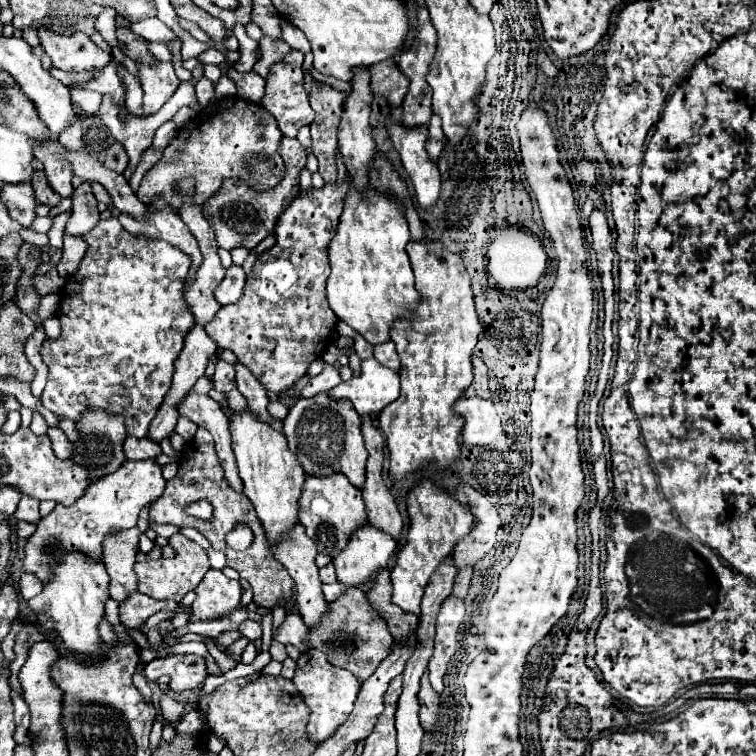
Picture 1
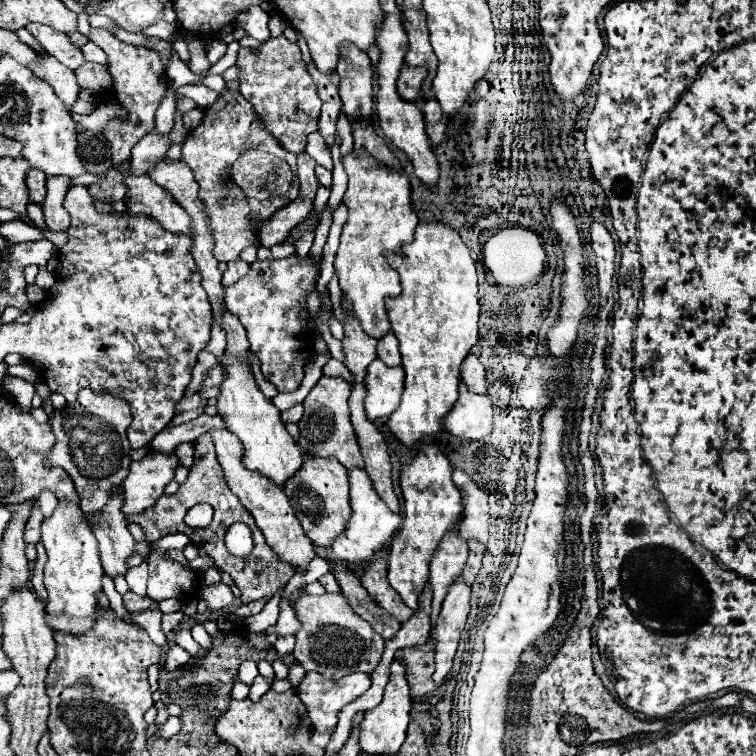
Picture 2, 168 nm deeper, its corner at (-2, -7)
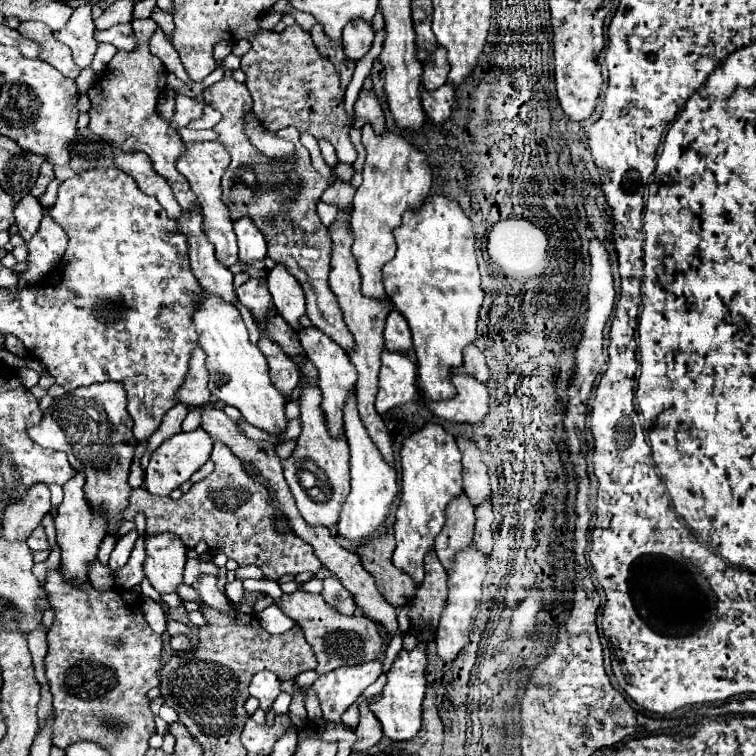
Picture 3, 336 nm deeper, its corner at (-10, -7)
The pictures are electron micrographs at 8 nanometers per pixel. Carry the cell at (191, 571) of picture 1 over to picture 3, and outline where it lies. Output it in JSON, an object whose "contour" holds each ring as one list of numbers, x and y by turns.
{"contour":[[155,534,145,538,145,562,143,570,151,586,159,594,175,592,177,584,183,582,183,566,187,560,187,548,179,536]]}

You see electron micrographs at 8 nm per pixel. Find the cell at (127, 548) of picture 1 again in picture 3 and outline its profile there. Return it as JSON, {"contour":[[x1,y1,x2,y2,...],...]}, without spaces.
{"contour":[[103,382,103,384,91,384,91,386,81,386,73,392,63,394,61,398,53,400,53,406,49,406,43,412,43,418,39,424,31,426,27,432,31,436,31,440,35,440,37,444,45,446,45,448,55,448,55,450,63,450,69,456,69,464,77,470,83,472,87,478,85,484,85,494,87,500,93,506,101,506,107,512,107,520,109,520,109,534,115,534,117,526,123,522,121,512,129,502,131,496,131,486,127,484,127,476,129,476,129,466,133,462,133,452,135,452,135,436,133,436,133,420,129,416,129,412,125,410,127,406,127,398,125,398,125,388,119,382]]}

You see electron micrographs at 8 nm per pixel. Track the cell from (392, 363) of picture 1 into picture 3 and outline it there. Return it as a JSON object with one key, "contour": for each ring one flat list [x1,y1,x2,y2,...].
{"contour":[[391,310,387,316,385,346,387,346,387,350,393,350,393,352,401,352,405,348,411,348,409,324,397,310]]}

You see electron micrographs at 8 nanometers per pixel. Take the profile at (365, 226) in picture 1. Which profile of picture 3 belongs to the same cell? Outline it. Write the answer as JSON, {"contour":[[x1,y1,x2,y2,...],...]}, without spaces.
{"contour":[[365,124,361,140,367,150,367,160,363,166,363,184,357,188,353,200,353,254,363,278,363,294,369,298,385,298,381,266,385,266,397,250,393,230,401,224,407,208,419,208,427,198,431,188,431,166,427,162,427,154,417,150,397,132,385,130,383,134,375,134,375,130]]}

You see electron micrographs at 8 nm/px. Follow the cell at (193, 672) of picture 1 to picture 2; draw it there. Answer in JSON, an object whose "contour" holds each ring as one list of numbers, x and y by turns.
{"contour":[[173,644,167,652,167,660,163,664,163,672,171,672,171,674,177,674,181,668,185,668,187,664,191,662,191,654,185,652,181,646]]}

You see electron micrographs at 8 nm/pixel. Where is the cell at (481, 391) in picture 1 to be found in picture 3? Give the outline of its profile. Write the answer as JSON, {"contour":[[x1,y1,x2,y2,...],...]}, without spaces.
{"contour":[[469,344,465,350,463,350,463,364,459,366,459,372,467,372,469,376,477,378,479,382,487,382,489,378,489,370,487,370,487,364,485,364,485,356,483,352,477,350,477,346]]}

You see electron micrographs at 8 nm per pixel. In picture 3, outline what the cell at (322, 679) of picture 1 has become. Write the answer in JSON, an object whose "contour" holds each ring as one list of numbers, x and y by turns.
{"contour":[[381,660,361,662,355,666,343,666,319,676,313,690,319,696,323,718,339,724,341,714,363,694,363,690,373,684,383,670]]}

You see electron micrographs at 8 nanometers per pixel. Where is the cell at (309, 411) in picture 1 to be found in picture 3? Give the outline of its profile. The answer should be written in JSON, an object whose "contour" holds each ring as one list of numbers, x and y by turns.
{"contour":[[311,326,311,328,301,328,299,330,299,340,307,352,307,358,315,364,317,368,317,374,319,374,319,388,323,392,323,402,321,402,321,408,327,416,327,426,329,426,329,432,331,434,341,434,343,432,343,404,347,400,347,396,351,396,353,388,355,388,355,380,357,380,357,372,355,372,355,366,351,364,347,352,335,344,329,336,325,336,319,328]]}

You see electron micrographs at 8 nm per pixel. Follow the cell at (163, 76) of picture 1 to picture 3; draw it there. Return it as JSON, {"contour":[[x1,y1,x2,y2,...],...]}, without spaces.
{"contour":[[145,18,145,20,133,20,131,26,133,26,133,34,137,38,137,48,131,52,119,50,113,56,113,60,107,64,107,68,101,72,99,80,87,92,87,96,91,100,89,128,97,136,101,136,101,140,111,142,125,152,133,152,133,150,145,152,151,158,153,168,173,188,173,194,175,194,179,206,183,210,195,210,195,206,199,202,195,200,195,194,191,192,183,174,179,174,179,170,175,168,175,160,177,160,177,156,183,154,185,144,183,144,181,136,167,122,163,122,155,110,159,92,163,92,163,88,165,88,167,70,163,68,163,62,149,52,149,46,147,46,147,42,143,42,143,38,151,38,155,34,157,22,151,18]]}

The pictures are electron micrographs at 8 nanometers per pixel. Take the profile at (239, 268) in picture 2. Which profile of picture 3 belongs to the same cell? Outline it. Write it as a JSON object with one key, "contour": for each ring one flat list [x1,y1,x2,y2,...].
{"contour":[[241,216,233,222,233,232,237,236,239,244,239,258,245,264,251,264,253,260,263,260,267,256,267,242,261,230,253,224,249,216]]}

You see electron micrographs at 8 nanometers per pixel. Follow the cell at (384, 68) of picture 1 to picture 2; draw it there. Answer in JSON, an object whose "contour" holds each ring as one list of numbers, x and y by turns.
{"contour":[[403,66,401,72,399,72,399,80,397,80,397,92,399,92,399,96,403,100,407,100,407,102,417,102,423,78,425,78,423,68]]}

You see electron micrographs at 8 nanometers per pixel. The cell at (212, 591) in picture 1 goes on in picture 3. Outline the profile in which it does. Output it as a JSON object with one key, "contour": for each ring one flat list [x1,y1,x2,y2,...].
{"contour":[[233,580,233,582,227,584,227,598,229,598,229,602,239,604,241,598,243,598,243,592,245,592,245,590,243,590,241,580]]}

